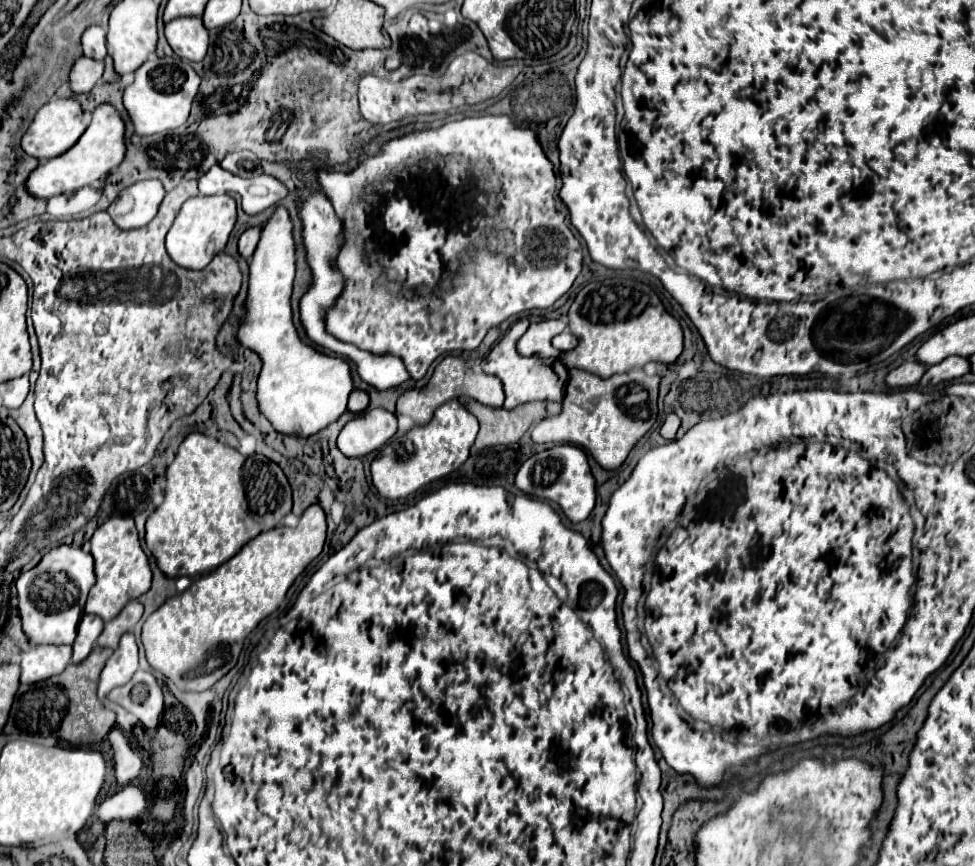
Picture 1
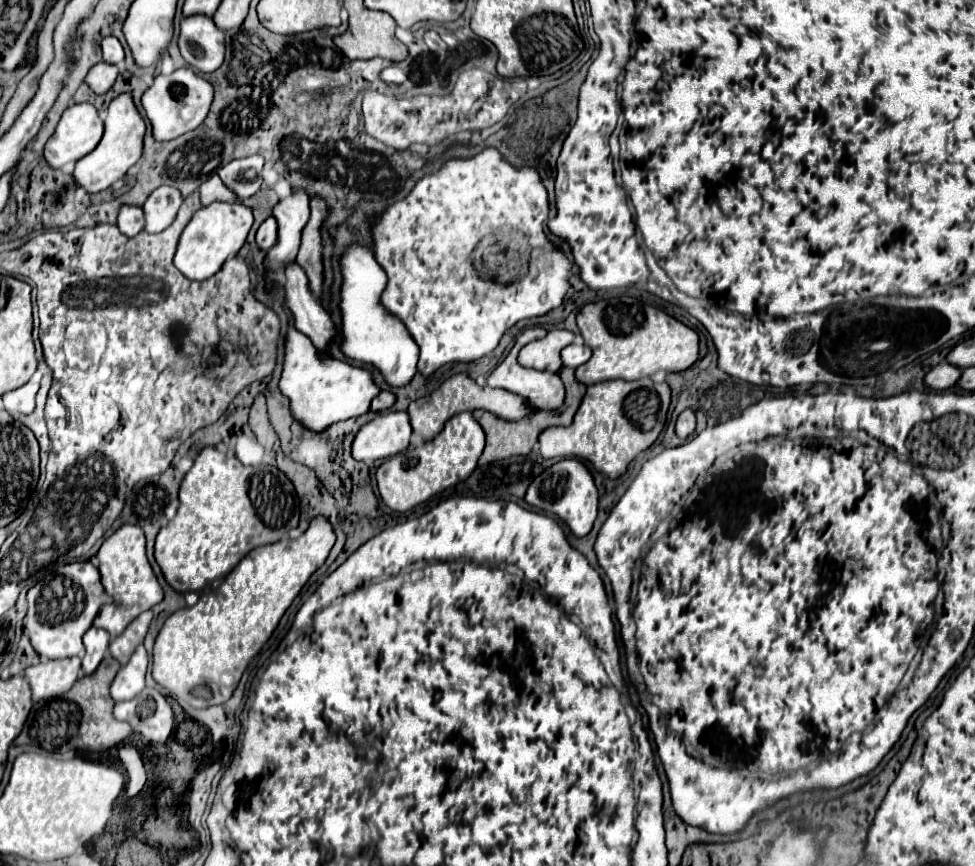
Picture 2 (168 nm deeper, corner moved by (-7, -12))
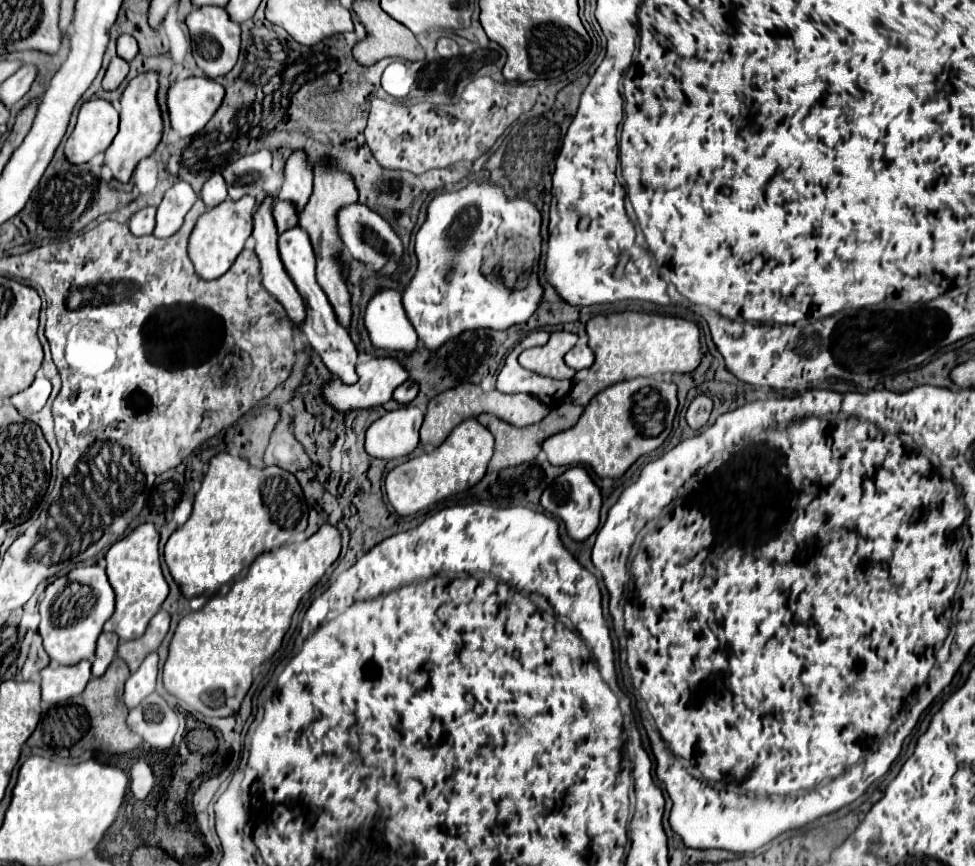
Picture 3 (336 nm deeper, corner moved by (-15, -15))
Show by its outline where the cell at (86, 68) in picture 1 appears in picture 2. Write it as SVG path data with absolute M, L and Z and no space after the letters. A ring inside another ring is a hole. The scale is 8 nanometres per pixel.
M98 62L96 66L90 68L88 76L86 76L86 84L96 92L96 94L104 94L112 88L112 84L118 78L118 66L108 64L108 62Z

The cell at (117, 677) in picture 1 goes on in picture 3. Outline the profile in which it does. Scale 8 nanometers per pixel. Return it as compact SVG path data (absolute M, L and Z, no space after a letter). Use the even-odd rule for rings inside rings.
M150 653L136 673L132 673L126 681L123 699L128 713L132 707L136 707L144 697L148 697L156 687L156 675L158 675L158 655Z

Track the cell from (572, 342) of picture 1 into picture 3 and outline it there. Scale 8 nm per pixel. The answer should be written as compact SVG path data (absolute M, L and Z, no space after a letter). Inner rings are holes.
M587 334L579 336L576 345L568 351L568 355L566 355L564 361L566 361L566 365L572 367L574 371L592 367L592 363L594 363L594 353L592 353L592 349L588 346Z

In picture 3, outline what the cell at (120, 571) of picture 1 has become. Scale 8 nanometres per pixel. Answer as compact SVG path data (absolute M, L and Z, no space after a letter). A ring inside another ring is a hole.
M142 523L124 539L116 541L106 553L106 563L108 563L106 575L116 593L116 611L106 621L104 631L116 631L120 641L130 641L140 637L148 621L158 613L160 605L170 593L168 583L160 569L158 541L160 541L160 535L156 527L152 523Z

